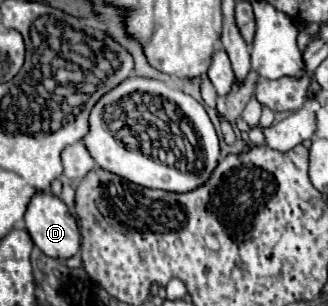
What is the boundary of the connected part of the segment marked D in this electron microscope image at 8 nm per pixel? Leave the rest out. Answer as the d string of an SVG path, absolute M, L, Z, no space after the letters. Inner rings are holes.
M38 192L26 210L26 230L30 232L34 244L50 258L60 258L60 260L68 260L72 258L82 244L82 236L80 236L80 228L76 222L76 216L70 212L70 208L56 196L52 196L50 192Z

